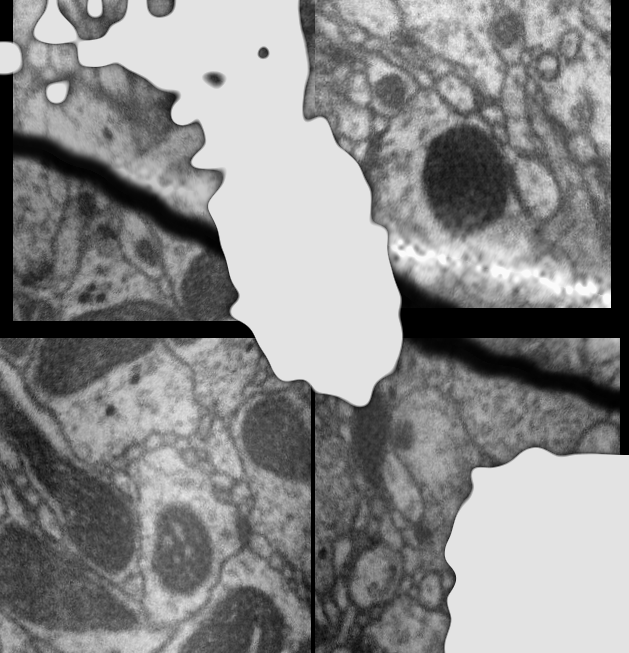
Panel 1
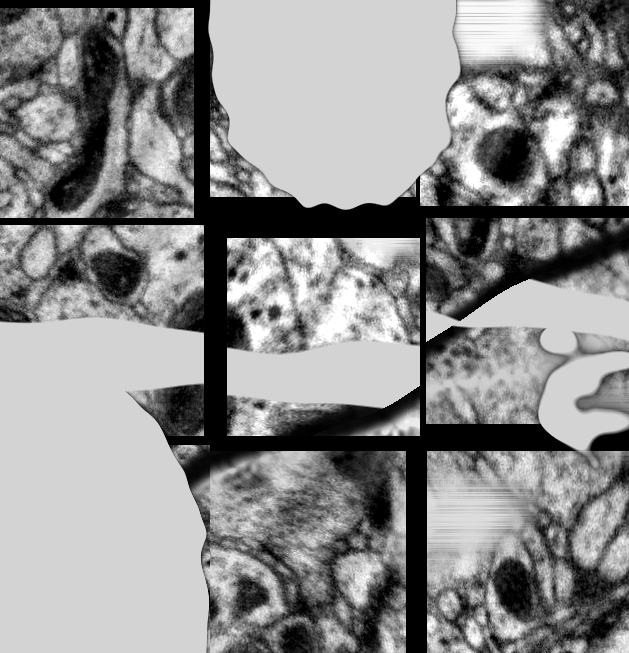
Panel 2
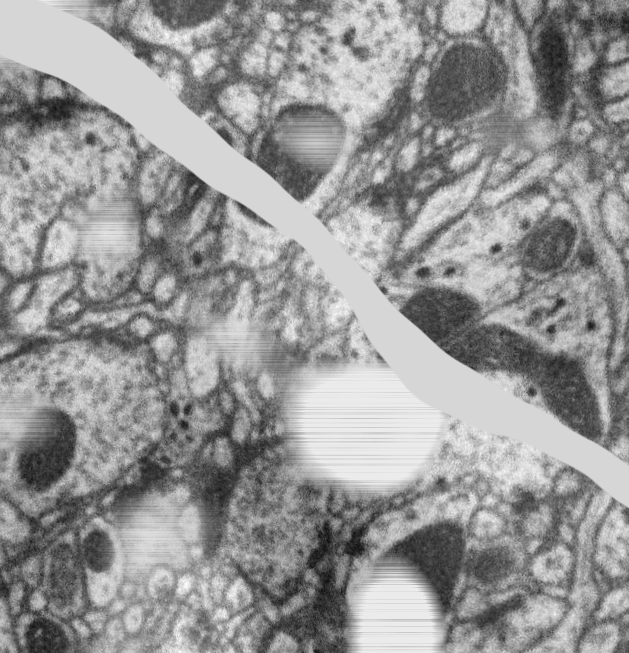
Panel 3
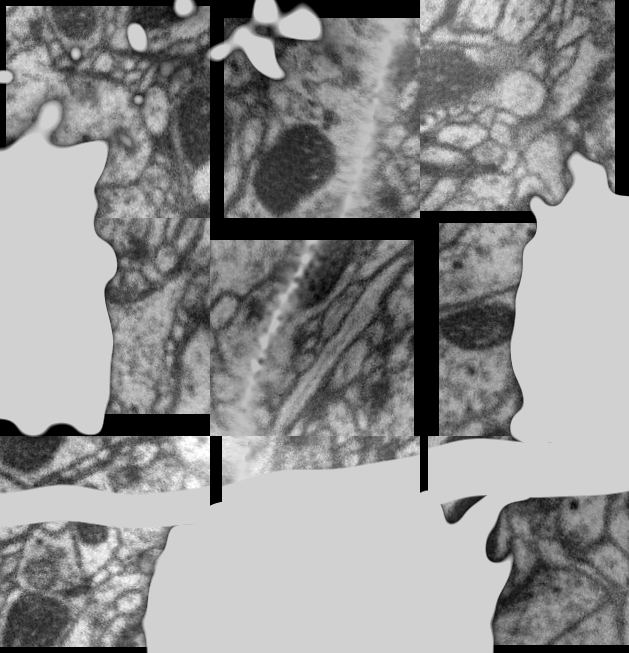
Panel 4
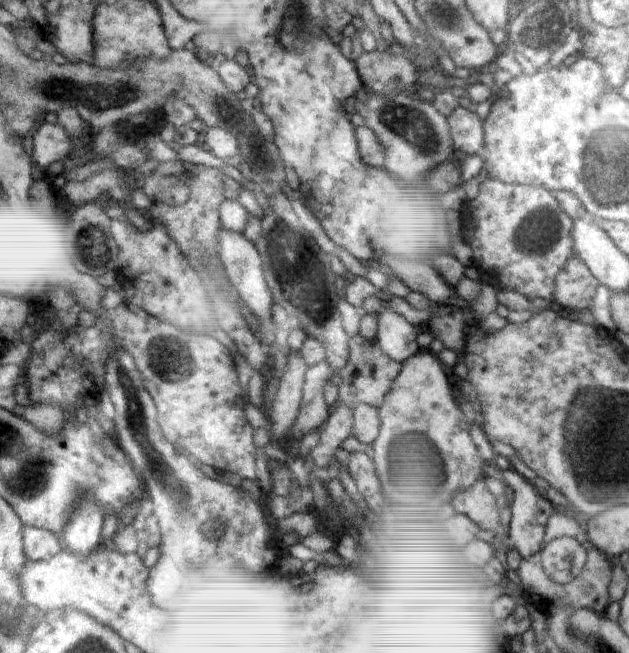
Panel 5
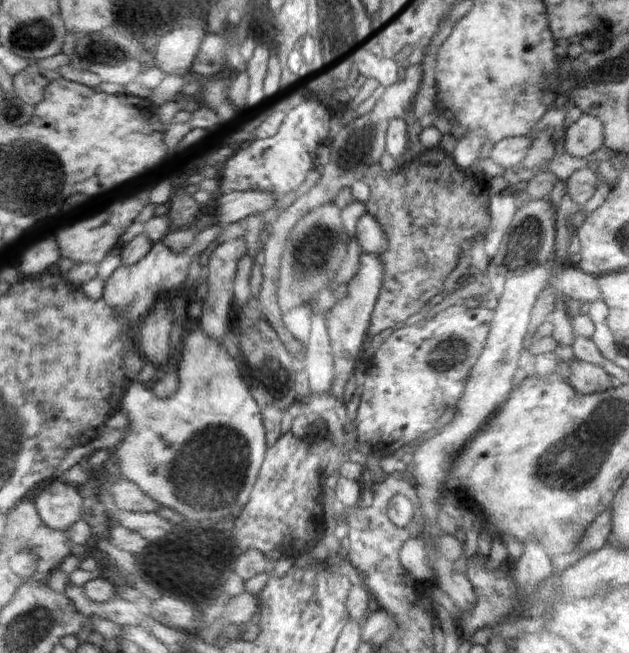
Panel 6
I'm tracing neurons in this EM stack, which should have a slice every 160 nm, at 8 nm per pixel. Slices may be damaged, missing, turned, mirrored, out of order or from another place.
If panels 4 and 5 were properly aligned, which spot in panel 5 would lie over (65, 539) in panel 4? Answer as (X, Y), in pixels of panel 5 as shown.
(552, 541)

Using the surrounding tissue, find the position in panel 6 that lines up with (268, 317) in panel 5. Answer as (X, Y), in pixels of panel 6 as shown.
(351, 312)

